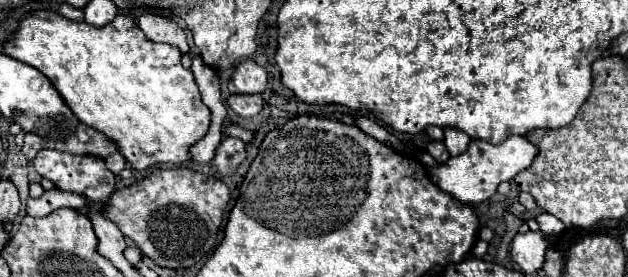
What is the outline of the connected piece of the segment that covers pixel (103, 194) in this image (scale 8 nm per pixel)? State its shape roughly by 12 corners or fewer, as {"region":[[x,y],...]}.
{"region":[[41,150],[33,166],[99,206],[115,188],[103,158]]}

